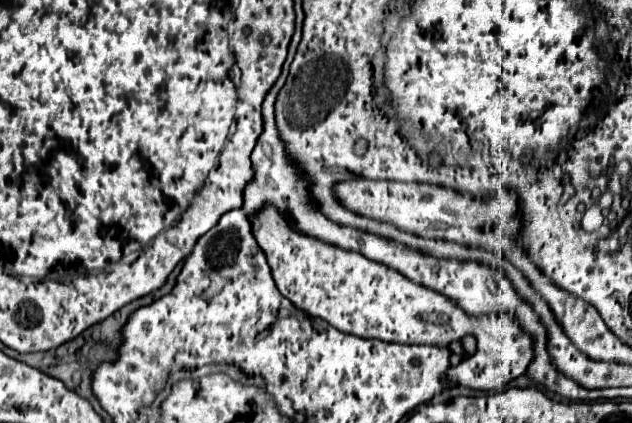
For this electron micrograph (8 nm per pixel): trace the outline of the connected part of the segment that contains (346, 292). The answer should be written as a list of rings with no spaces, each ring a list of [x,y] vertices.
[[[269,206],[253,218],[253,230],[267,256],[279,292],[309,316],[323,318],[341,332],[397,344],[429,344],[443,348],[453,340],[473,334],[478,342],[477,356],[451,366],[447,376],[455,384],[475,390],[501,390],[513,378],[521,376],[533,358],[531,336],[519,330],[515,316],[502,309],[497,315],[467,316],[439,292],[413,284],[379,262],[295,232],[285,218]]]

